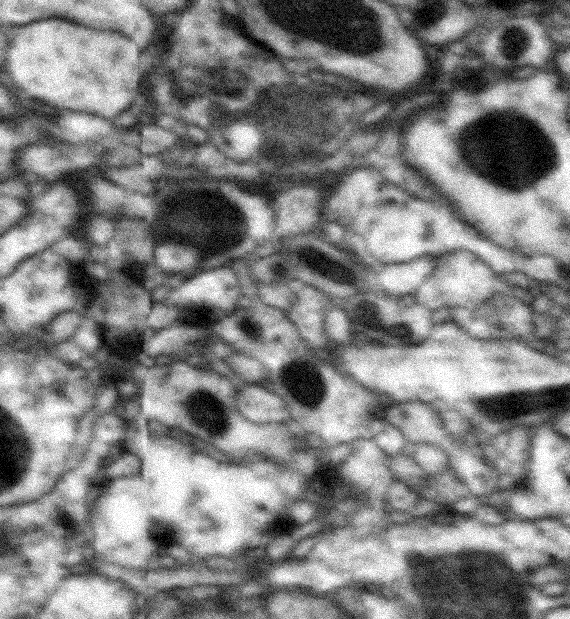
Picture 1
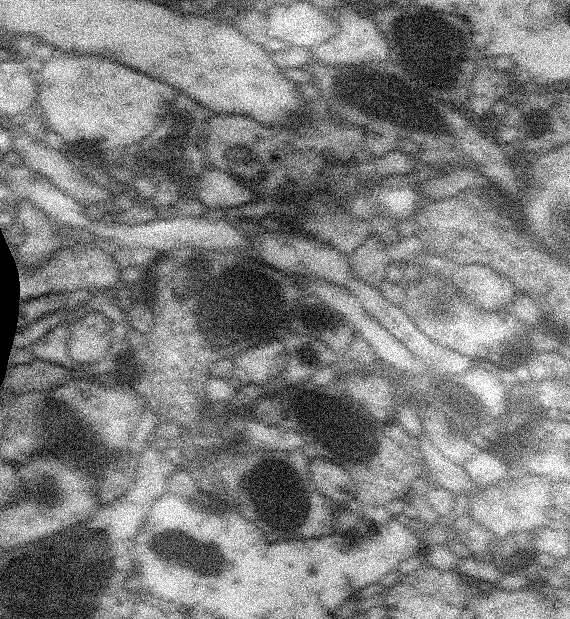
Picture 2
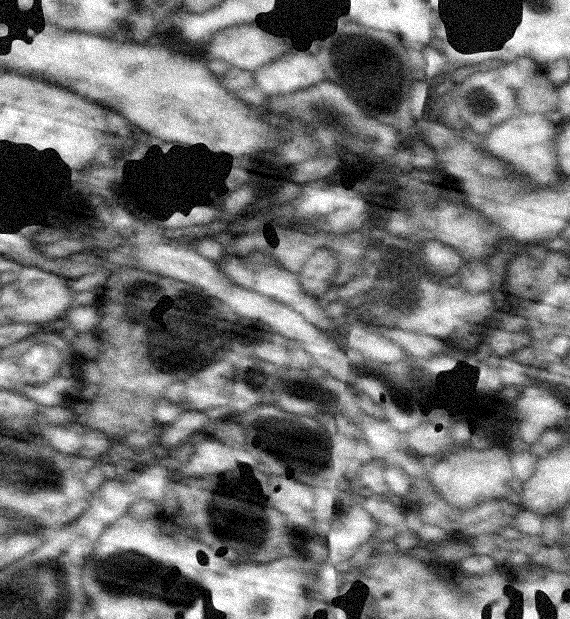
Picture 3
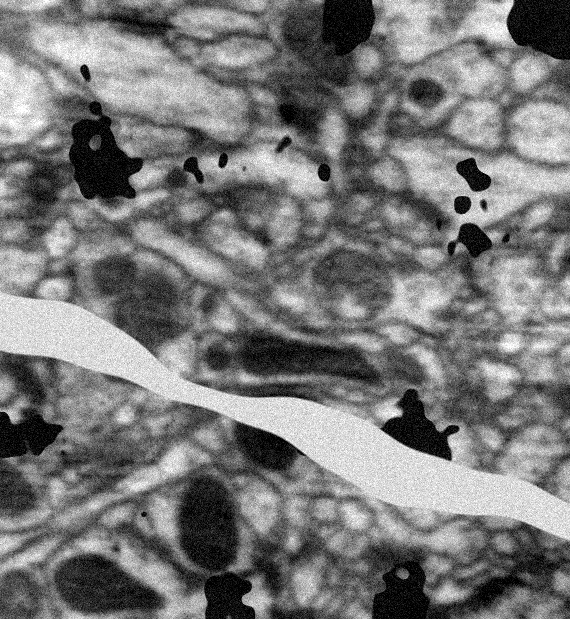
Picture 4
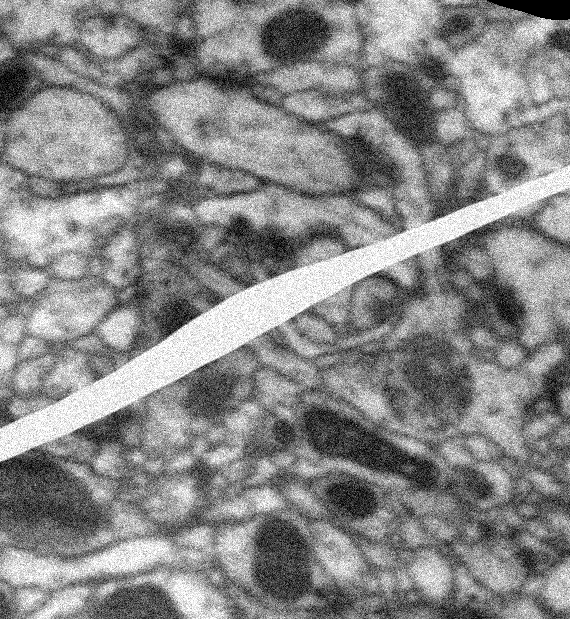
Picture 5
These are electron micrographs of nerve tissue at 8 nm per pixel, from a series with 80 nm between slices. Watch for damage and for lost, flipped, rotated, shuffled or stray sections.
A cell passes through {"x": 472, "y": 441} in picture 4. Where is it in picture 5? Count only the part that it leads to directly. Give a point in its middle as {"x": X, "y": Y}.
{"x": 500, "y": 563}

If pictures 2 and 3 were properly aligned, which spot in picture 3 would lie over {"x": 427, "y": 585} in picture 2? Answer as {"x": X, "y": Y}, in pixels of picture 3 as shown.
{"x": 391, "y": 566}

